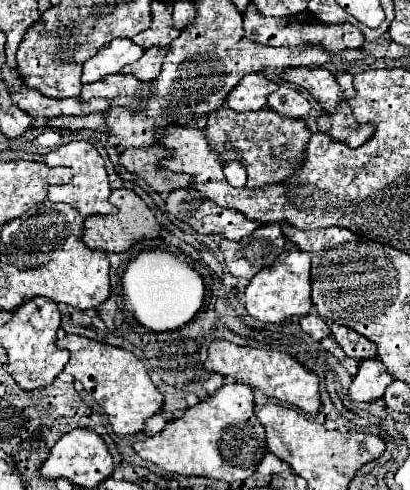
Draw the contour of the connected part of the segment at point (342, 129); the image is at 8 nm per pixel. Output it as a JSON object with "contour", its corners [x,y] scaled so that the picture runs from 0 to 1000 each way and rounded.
{"contour":[[[846,204],[822,212],[817,229],[802,233],[802,245],[807,245],[802,278],[822,290],[837,290],[837,294],[856,298],[856,302],[871,302],[885,290],[895,290],[895,282],[910,273],[910,261],[905,257],[880,261],[880,253],[871,253],[861,245],[861,233],[856,233],[856,245],[851,245],[851,233],[856,233],[856,220],[851,220]]]}

